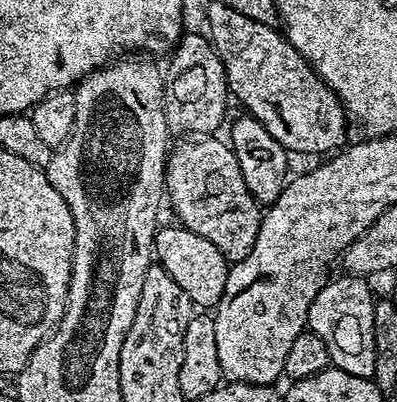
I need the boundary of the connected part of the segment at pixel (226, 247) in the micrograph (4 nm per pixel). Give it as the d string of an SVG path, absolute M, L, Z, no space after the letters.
M194 137L186 142L190 143L180 144L166 156L164 195L168 207L170 203L181 226L212 241L224 253L227 263L236 264L252 253L263 212L248 193L248 185L244 185L244 173L240 173L229 142L221 143L218 137Z

